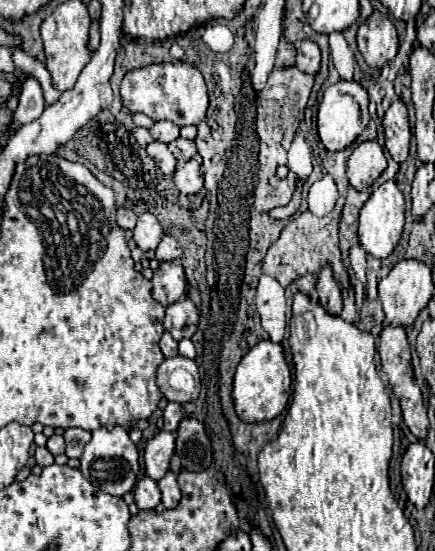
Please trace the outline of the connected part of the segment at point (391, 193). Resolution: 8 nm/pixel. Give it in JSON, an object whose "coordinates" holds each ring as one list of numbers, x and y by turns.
{"coordinates":[[386,181,370,195,370,199,360,209,360,219,358,219,358,239,360,239,360,245,372,257,384,259,398,245,398,241,402,237,402,227,404,227,404,195,396,187,394,181]]}

